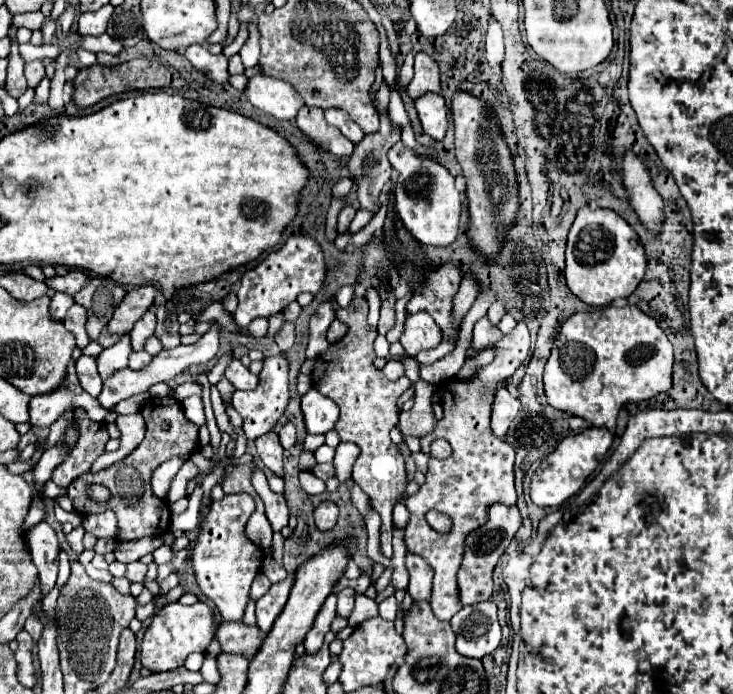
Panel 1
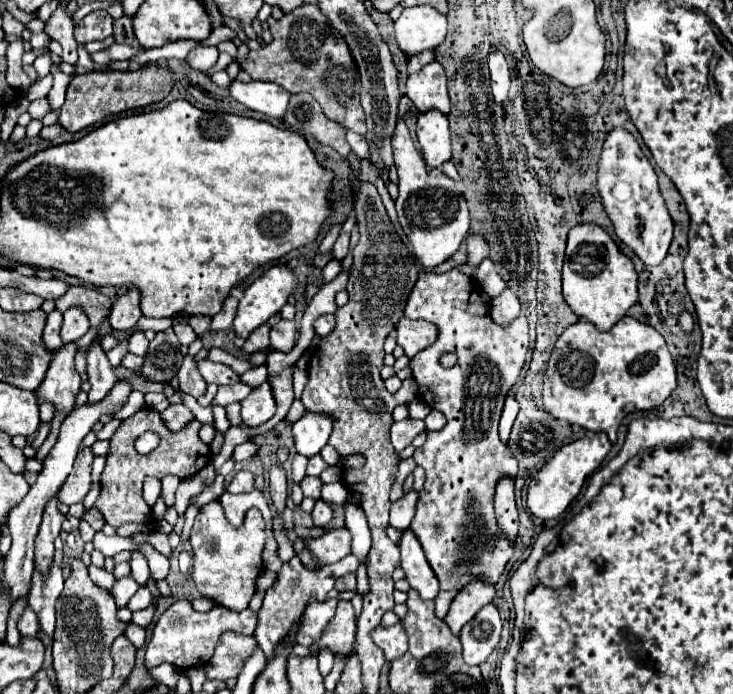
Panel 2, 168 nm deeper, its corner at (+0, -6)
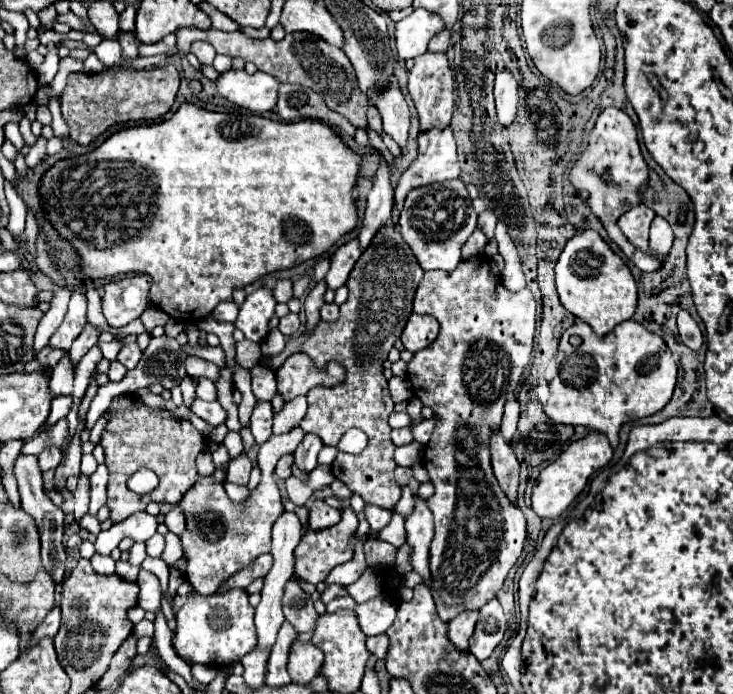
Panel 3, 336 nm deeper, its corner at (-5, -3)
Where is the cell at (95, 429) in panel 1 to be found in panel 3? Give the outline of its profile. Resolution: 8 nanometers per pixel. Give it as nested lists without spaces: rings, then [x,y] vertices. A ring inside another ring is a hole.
[[[78,475],[78,487],[74,491],[74,517],[76,521],[88,513],[88,503],[90,503],[90,477]]]

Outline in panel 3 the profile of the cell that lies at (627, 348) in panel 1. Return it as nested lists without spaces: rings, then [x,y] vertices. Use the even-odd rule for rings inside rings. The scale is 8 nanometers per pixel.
[[[632,319],[620,323],[612,333],[604,337],[596,335],[590,329],[590,325],[586,325],[584,321],[576,321],[570,329],[564,331],[560,339],[556,363],[558,363],[558,373],[550,381],[550,399],[544,407],[546,415],[556,423],[584,425],[588,429],[600,431],[610,439],[610,445],[614,449],[618,447],[618,431],[626,421],[648,417],[664,409],[664,405],[670,401],[674,393],[678,377],[678,365],[672,357],[672,351],[662,341],[662,337],[648,331],[644,325]]]

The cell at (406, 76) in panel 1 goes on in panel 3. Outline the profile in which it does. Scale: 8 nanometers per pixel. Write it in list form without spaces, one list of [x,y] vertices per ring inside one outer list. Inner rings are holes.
[[[444,29],[438,37],[434,37],[434,41],[430,41],[428,51],[432,51],[432,53],[444,53],[446,47],[448,47],[448,41],[450,41],[450,31]]]

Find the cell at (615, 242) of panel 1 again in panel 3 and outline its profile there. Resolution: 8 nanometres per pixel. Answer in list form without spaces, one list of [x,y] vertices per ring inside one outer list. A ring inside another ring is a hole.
[[[578,231],[560,253],[556,263],[556,287],[562,305],[586,321],[596,335],[610,333],[618,323],[632,319],[636,311],[636,281],[626,263],[610,249],[610,245],[598,235],[598,231]]]

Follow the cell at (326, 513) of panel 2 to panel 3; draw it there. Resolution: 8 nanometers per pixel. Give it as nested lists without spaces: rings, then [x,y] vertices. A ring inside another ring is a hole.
[[[318,499],[314,503],[314,507],[310,509],[310,529],[318,531],[318,529],[326,529],[332,527],[340,521],[340,509],[330,507],[326,501]]]

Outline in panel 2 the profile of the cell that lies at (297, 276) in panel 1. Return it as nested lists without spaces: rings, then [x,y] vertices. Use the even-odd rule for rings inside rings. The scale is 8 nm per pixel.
[[[273,266],[257,278],[245,290],[243,300],[239,300],[239,310],[233,322],[235,334],[247,338],[257,326],[275,316],[287,302],[287,296],[293,294],[295,282],[295,274],[287,266]]]

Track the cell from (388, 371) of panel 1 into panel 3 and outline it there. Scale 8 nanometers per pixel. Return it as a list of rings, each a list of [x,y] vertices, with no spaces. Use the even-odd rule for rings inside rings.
[[[394,375],[390,381],[390,395],[392,395],[392,401],[394,403],[400,403],[400,401],[406,401],[412,397],[412,389],[408,385],[408,379],[404,375]]]

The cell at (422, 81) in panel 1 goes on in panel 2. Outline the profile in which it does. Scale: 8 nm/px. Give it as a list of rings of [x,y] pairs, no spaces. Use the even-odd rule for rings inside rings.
[[[431,62],[419,72],[409,74],[407,96],[419,112],[439,110],[441,114],[449,114],[451,102],[447,94],[447,76],[443,66],[439,62]]]

